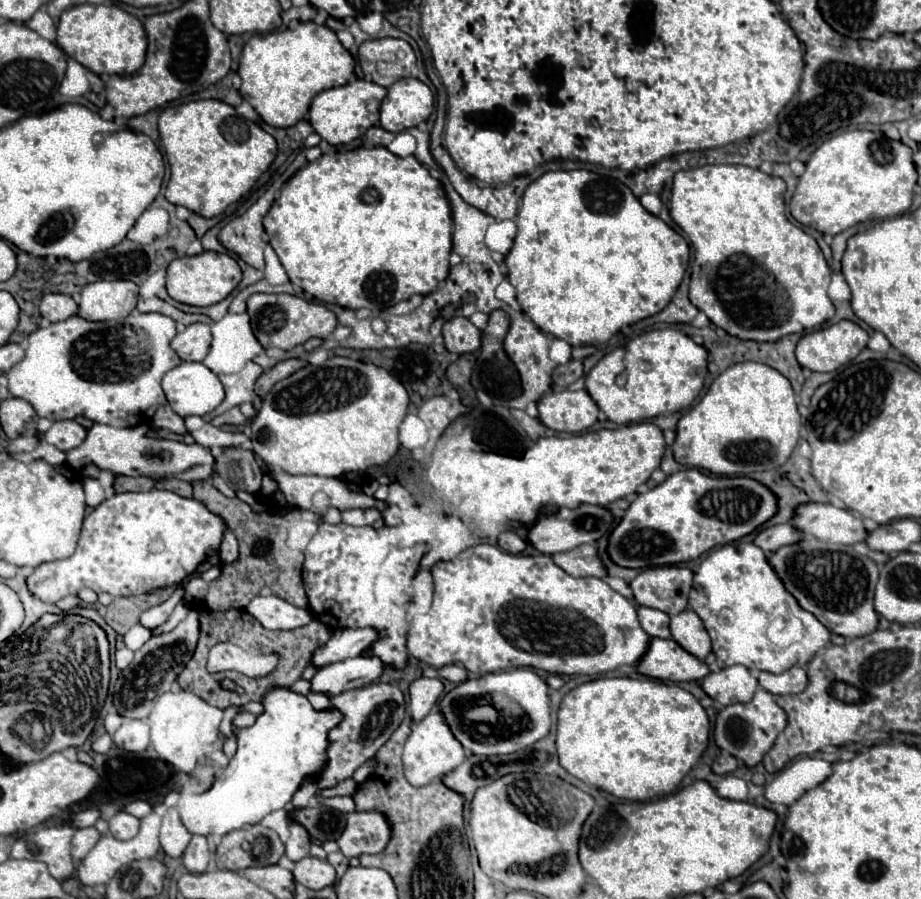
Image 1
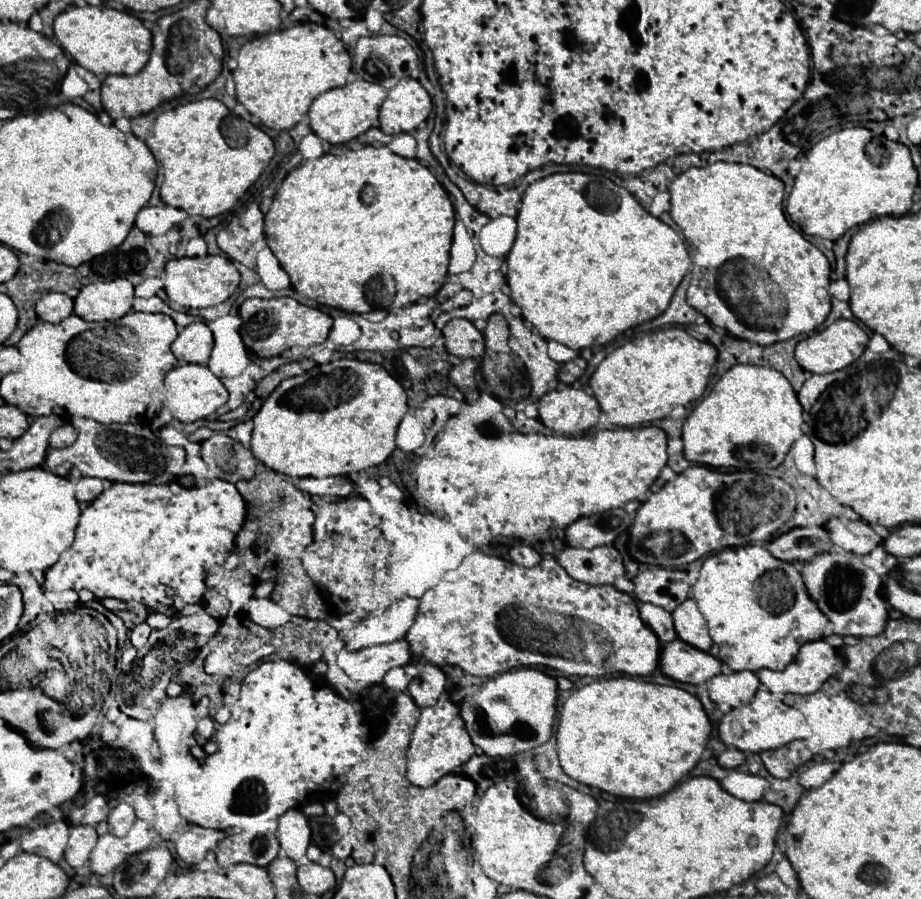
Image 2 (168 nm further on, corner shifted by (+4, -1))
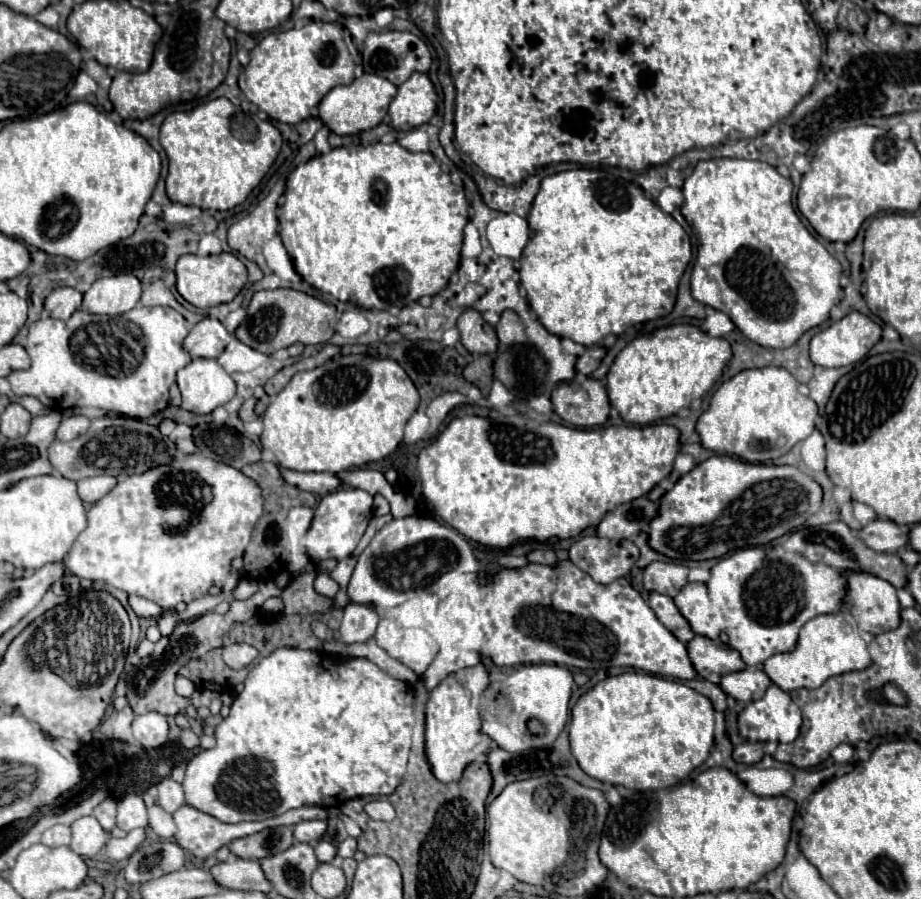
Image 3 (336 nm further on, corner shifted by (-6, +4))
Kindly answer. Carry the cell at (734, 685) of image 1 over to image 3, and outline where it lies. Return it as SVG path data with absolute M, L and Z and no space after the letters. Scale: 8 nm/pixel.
M744 669L744 671L728 673L720 681L722 691L742 703L762 699L768 685L770 685L770 679L760 669Z

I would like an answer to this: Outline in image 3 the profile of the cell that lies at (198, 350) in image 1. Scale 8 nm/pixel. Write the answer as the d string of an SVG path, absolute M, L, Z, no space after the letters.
M204 317L200 323L194 325L194 329L184 339L184 349L192 357L216 359L222 355L228 341L230 333L224 329L224 325L218 319Z

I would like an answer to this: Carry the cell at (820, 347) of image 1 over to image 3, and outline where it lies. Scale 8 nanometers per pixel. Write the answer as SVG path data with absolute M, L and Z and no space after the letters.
M852 311L844 319L832 323L830 327L826 327L824 331L820 331L812 337L812 341L810 341L810 359L812 359L814 365L820 365L820 367L844 367L844 365L858 363L878 343L880 335L882 335L880 325L876 325L866 315L862 315L858 311Z

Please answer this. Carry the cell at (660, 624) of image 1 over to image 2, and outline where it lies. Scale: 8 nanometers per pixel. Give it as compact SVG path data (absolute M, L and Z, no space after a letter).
M644 602L644 604L640 604L638 610L640 610L640 618L644 620L644 624L648 624L648 628L652 628L652 632L656 632L656 638L660 640L660 644L666 644L676 638L670 614L664 608Z

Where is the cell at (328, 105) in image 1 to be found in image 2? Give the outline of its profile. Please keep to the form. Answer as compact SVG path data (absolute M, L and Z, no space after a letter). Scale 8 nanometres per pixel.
M358 78L346 86L332 88L320 94L312 102L306 122L310 124L312 132L318 134L322 140L328 140L330 144L344 144L352 138L358 138L368 128L378 126L378 110L380 110L380 104L384 102L384 96L386 96L384 86Z

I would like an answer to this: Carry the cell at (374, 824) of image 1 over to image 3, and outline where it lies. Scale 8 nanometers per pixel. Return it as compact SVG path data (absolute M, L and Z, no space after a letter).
M348 837L344 839L340 845L338 845L338 855L340 857L354 857L354 853L357 851L356 839Z

